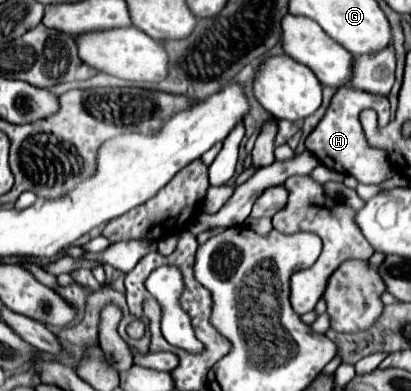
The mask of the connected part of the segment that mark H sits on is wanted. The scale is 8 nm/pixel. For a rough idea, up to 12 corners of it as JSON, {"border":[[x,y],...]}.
{"border":[[338,88],[306,138],[326,168],[380,184],[394,174],[366,142],[360,112],[390,122],[386,96]]}

